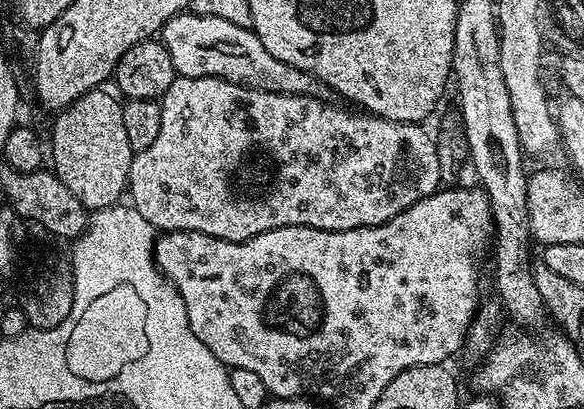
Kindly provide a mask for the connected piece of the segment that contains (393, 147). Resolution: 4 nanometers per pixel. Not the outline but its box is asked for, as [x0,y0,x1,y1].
[128,77,441,242]

